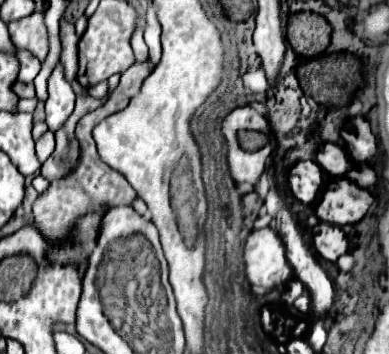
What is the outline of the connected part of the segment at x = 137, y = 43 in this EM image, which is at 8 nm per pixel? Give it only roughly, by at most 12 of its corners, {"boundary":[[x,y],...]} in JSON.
{"boundary":[[136,28],[131,46],[136,61],[148,60],[142,28]]}

